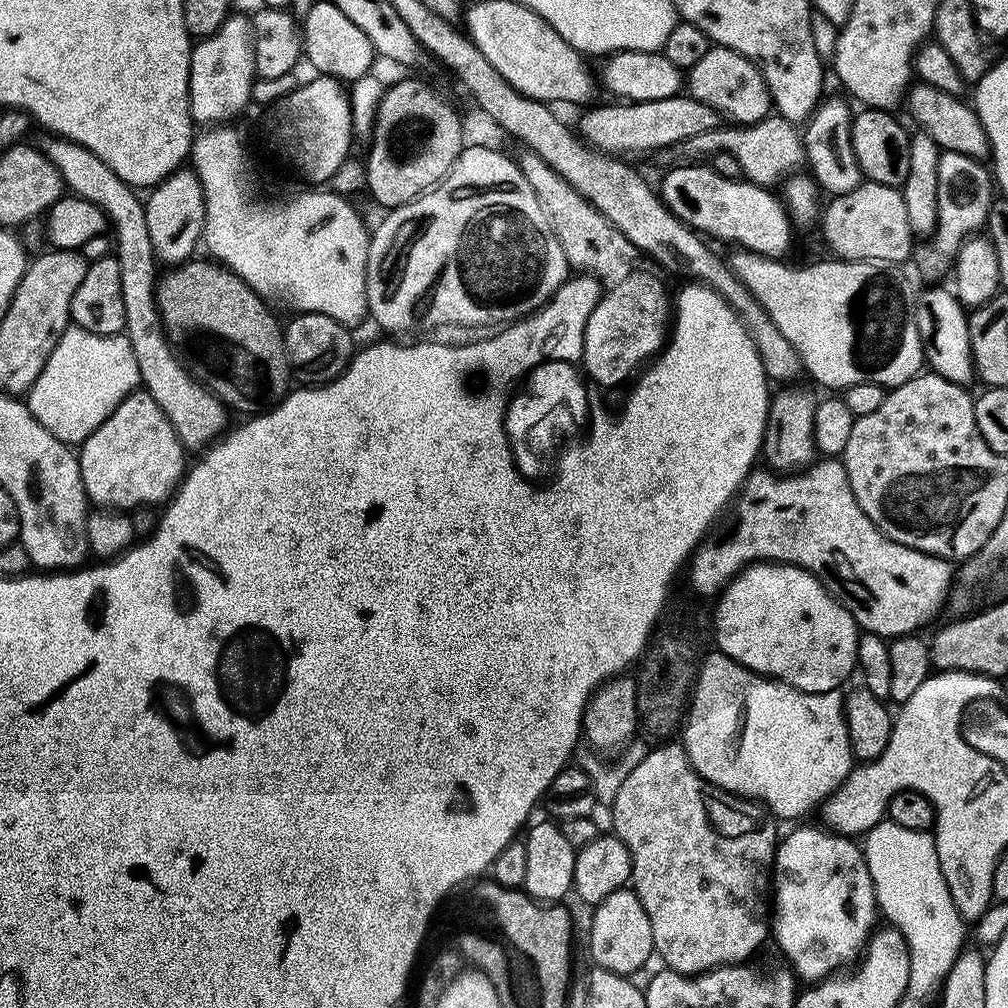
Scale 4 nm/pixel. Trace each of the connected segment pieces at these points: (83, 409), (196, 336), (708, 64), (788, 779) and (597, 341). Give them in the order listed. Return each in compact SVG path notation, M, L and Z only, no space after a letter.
M69 326L50 354L42 374L26 393L28 409L64 444L79 445L141 383L138 362L127 335L99 336Z
M193 258L173 267L169 276L159 277L155 296L164 334L180 360L190 366L192 376L223 405L232 410L237 408L240 412L248 412L244 414L256 414L265 406L279 404L290 391L290 365L288 356L284 353L284 328L268 309L271 307L264 297L256 293L243 278L229 268L208 260Z
M709 47L708 53L699 60L698 66L687 69L686 92L698 102L706 102L706 106L713 108L721 117L729 116L732 119L729 121L736 126L757 124L760 120L766 119L773 111L772 95L756 61L748 60L742 54L738 54L729 48Z
M715 655L706 657L704 665L699 665L682 724L682 743L692 768L715 788L759 800L781 821L804 816L812 807L813 811L840 787L854 767L852 739L844 721L844 696L839 691L803 692L770 676L752 672L728 656Z
M634 268L624 279L617 280L600 297L587 319L583 332L583 362L585 375L596 385L612 388L624 383L636 368L649 357L659 353L666 342L672 304L661 280L654 274Z

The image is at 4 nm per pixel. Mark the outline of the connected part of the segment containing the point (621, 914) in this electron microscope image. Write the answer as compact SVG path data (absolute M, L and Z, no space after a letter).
M627 887L619 888L610 894L601 904L595 905L592 916L592 933L588 936L588 944L592 947L592 964L616 972L620 976L631 977L648 959L653 959L652 931L650 918L646 918L646 910L636 893Z

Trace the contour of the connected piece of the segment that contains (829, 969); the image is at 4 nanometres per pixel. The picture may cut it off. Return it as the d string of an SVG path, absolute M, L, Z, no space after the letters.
M820 828L794 829L777 843L774 861L774 940L776 936L793 973L808 982L822 981L839 973L843 964L855 961L877 927L876 916L878 920L874 886L861 845Z

